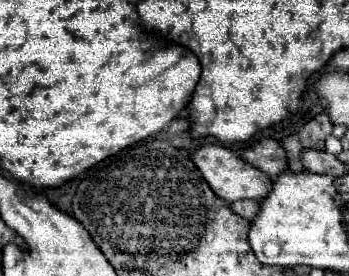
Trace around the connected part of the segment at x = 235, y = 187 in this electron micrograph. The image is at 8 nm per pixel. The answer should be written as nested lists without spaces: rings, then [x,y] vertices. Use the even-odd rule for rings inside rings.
[[[205,144],[205,146],[201,146],[193,154],[193,162],[201,170],[203,178],[213,188],[213,192],[219,194],[219,198],[227,200],[229,204],[233,204],[237,200],[257,200],[257,202],[261,202],[273,188],[273,180],[265,172],[261,172],[259,168],[253,168],[243,158],[239,158],[233,150],[229,150],[229,148],[221,146],[221,144]]]

